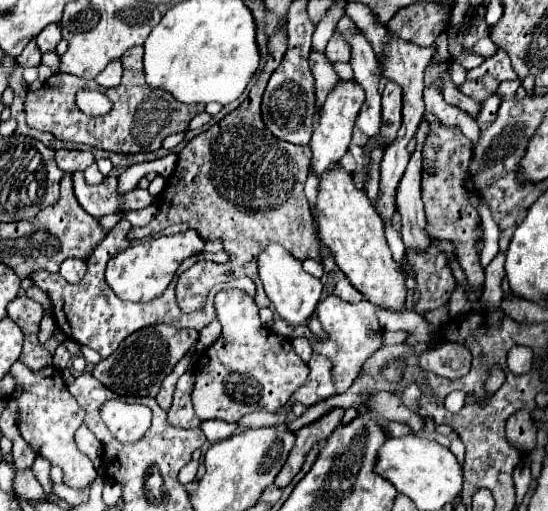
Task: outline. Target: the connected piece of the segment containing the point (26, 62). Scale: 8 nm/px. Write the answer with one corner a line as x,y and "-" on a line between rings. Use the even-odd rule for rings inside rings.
32,39
32,41
24,47
24,51
18,55
18,65
22,65
22,67
38,65
38,63
40,63
40,55
42,55
42,53
40,53
36,41

